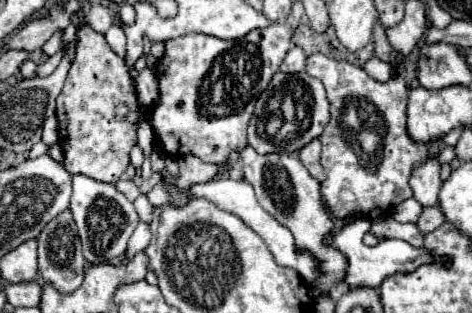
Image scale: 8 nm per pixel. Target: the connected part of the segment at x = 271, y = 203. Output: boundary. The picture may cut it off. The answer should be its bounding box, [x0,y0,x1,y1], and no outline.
[240,145,346,297]

